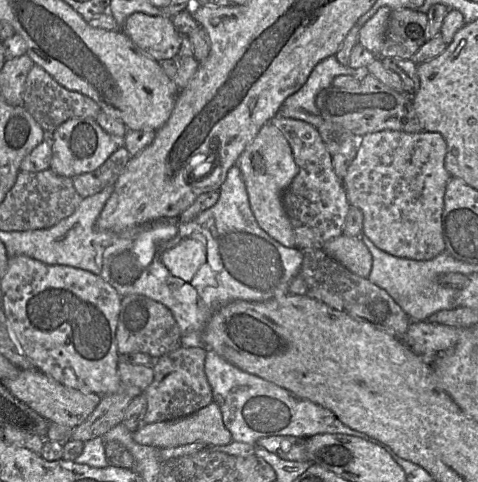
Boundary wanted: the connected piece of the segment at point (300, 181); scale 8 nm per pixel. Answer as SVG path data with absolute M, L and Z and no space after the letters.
M276 114L269 121L289 143L298 173L282 194L282 203L292 225L295 248L321 249L323 245L343 234L350 204L342 180L336 175L329 154L317 129L301 120Z

